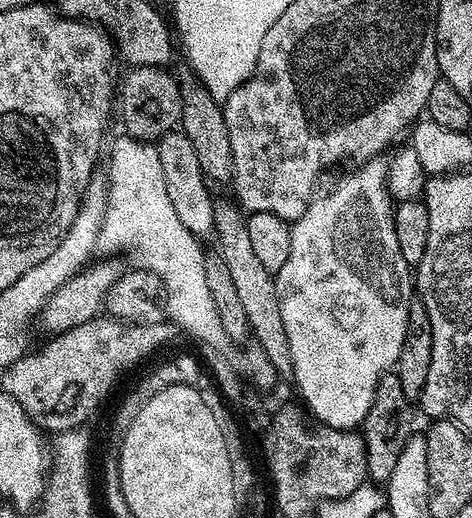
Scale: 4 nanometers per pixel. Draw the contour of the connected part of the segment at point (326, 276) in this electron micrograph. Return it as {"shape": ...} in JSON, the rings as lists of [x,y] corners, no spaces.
{"shape":[[[376,158],[358,165],[356,172],[343,176],[327,193],[316,195],[312,199],[309,210],[301,214],[291,224],[291,241],[289,242],[289,259],[285,266],[274,273],[277,286],[277,298],[281,302],[281,319],[285,321],[285,334],[289,337],[289,354],[293,354],[293,381],[299,387],[299,396],[307,403],[306,411],[325,428],[345,428],[355,430],[362,425],[369,408],[373,404],[374,391],[378,388],[384,375],[394,369],[399,361],[401,346],[405,342],[405,330],[409,322],[409,306],[413,299],[413,268],[405,262],[401,255],[401,245],[397,243],[395,229],[395,204],[391,199],[391,192],[387,188],[388,161]]]}

